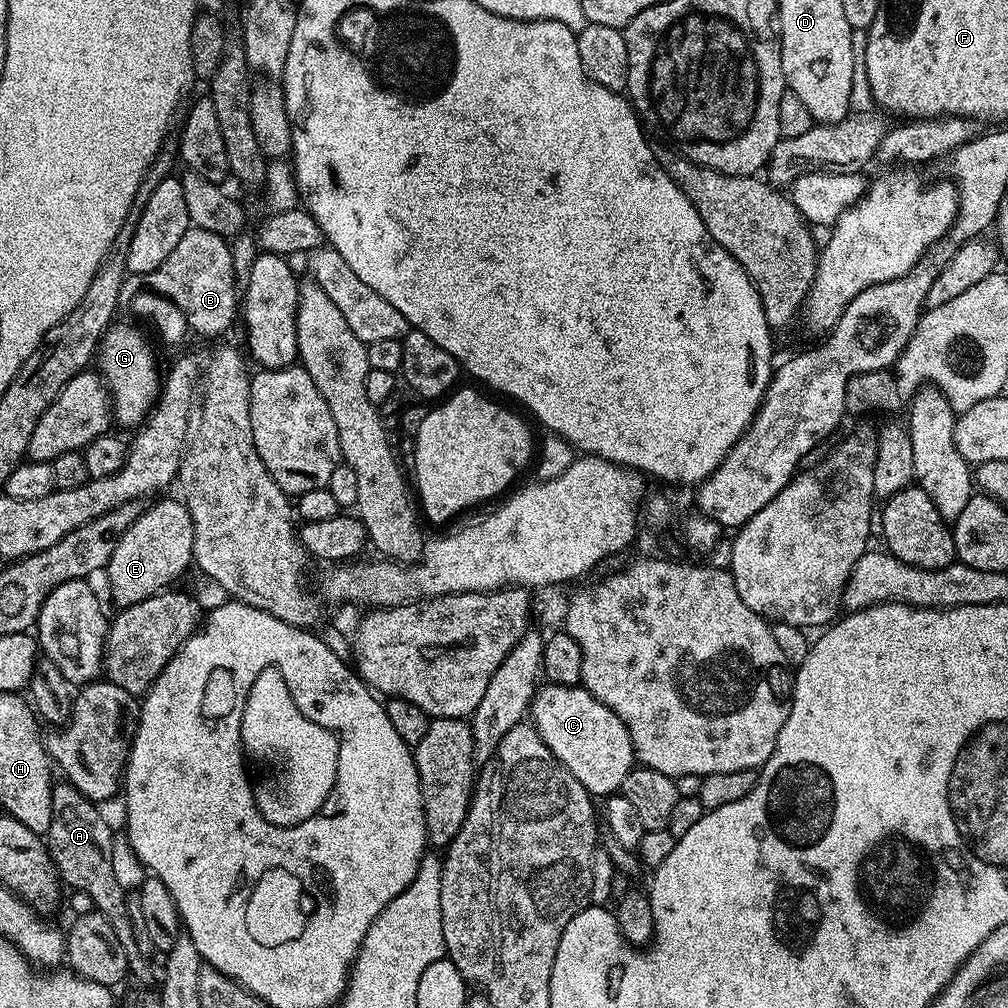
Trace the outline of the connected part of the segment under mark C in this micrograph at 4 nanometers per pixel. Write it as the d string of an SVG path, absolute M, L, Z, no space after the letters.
M545 683L537 687L536 695L532 698L530 720L554 758L565 764L570 774L574 774L574 778L578 778L578 782L582 782L582 786L594 798L607 798L623 789L626 774L630 774L637 763L636 751L632 745L630 730L626 730L622 718L618 718L618 714L614 714L610 706L598 702L598 698L591 696L582 686L571 688Z

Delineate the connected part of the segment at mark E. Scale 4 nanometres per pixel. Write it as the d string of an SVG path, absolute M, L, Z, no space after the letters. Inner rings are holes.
M160 500L157 504L149 503L136 521L118 538L114 546L114 554L110 554L110 562L106 569L108 584L112 587L112 600L117 609L128 608L132 604L142 602L151 596L165 591L184 571L193 567L192 551L194 550L194 522L190 518L190 510L183 500Z

